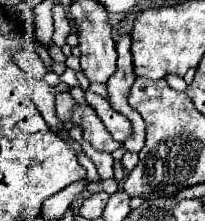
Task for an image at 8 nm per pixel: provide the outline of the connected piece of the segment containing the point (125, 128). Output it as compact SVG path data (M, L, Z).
M87 90L87 92L85 92L85 98L87 98L87 102L95 108L97 116L103 120L105 128L109 130L109 134L111 134L117 142L123 144L125 138L131 136L131 122L129 122L123 114L115 112L115 110L111 108L109 100L105 100L103 96L93 94L91 90Z

